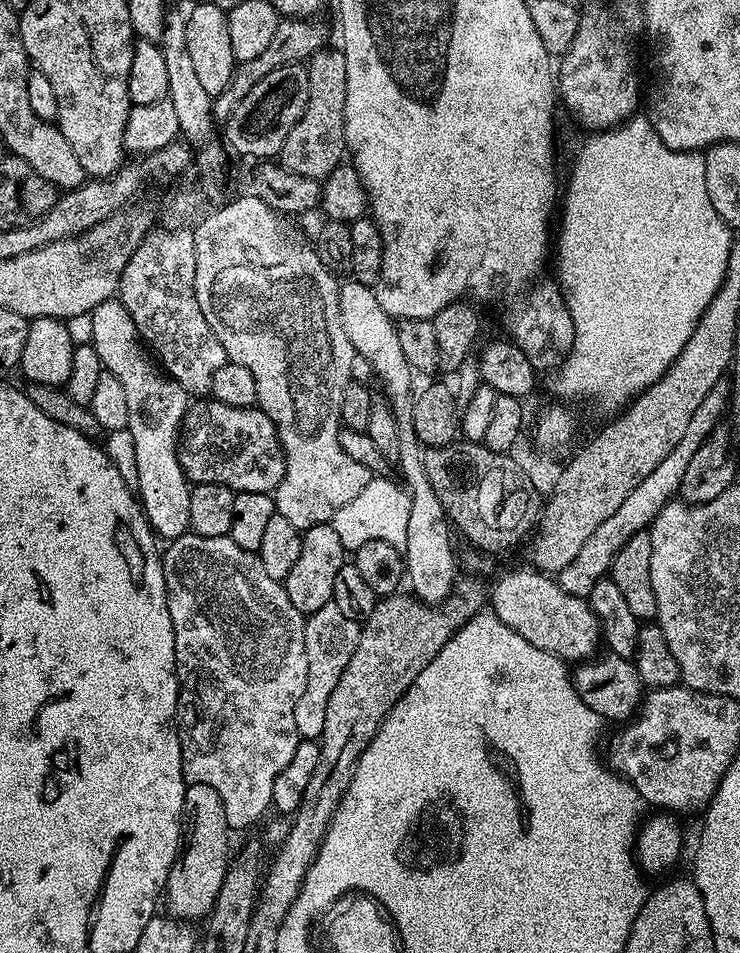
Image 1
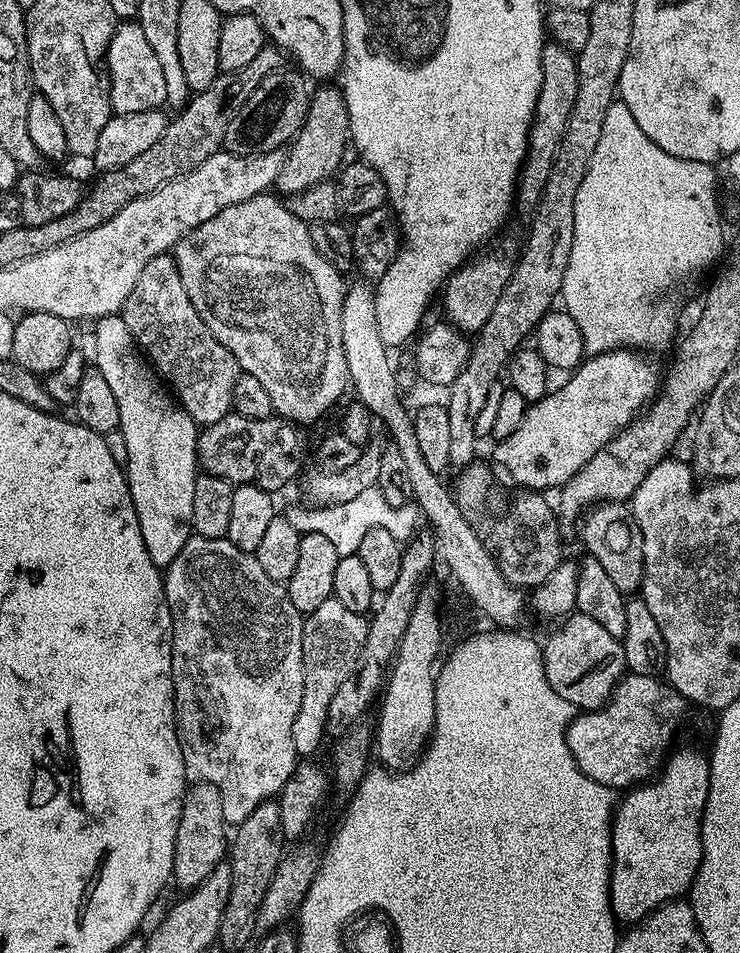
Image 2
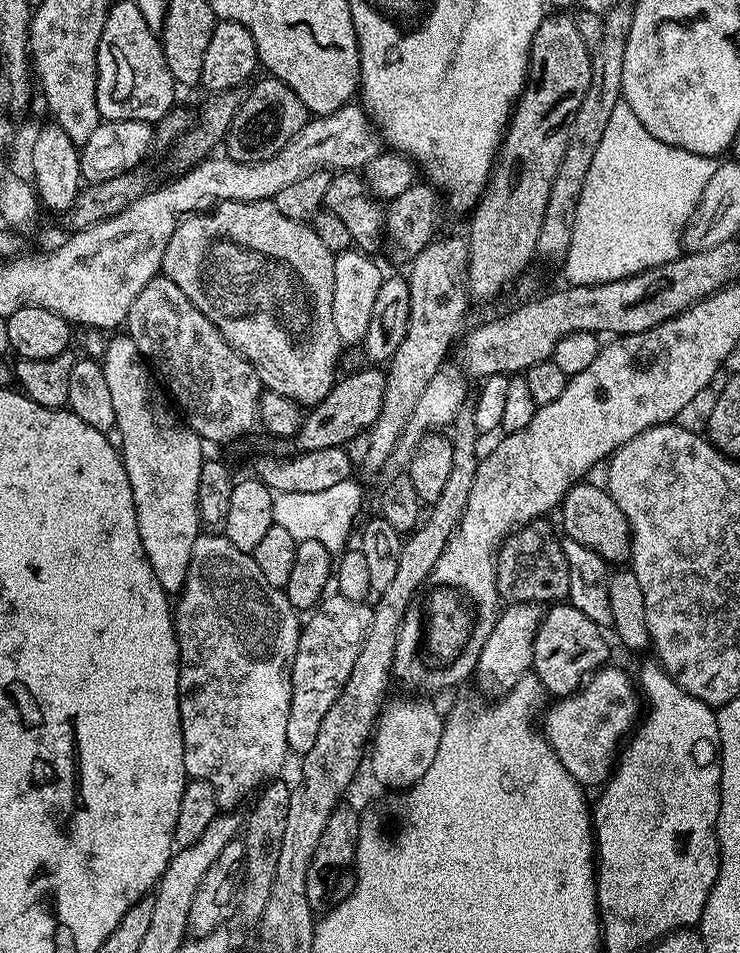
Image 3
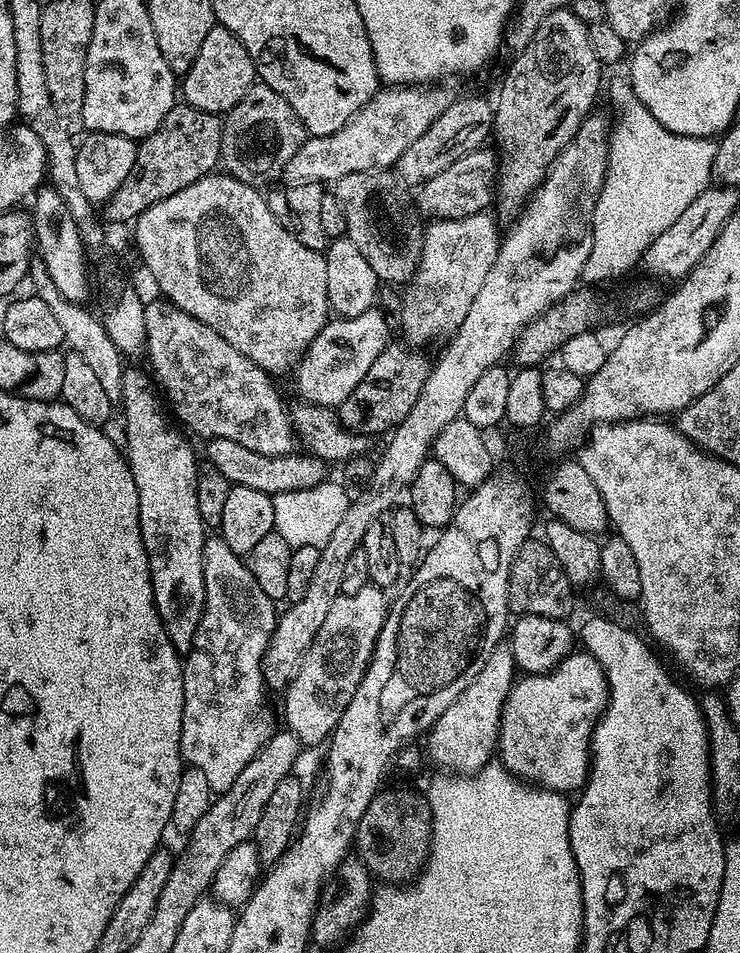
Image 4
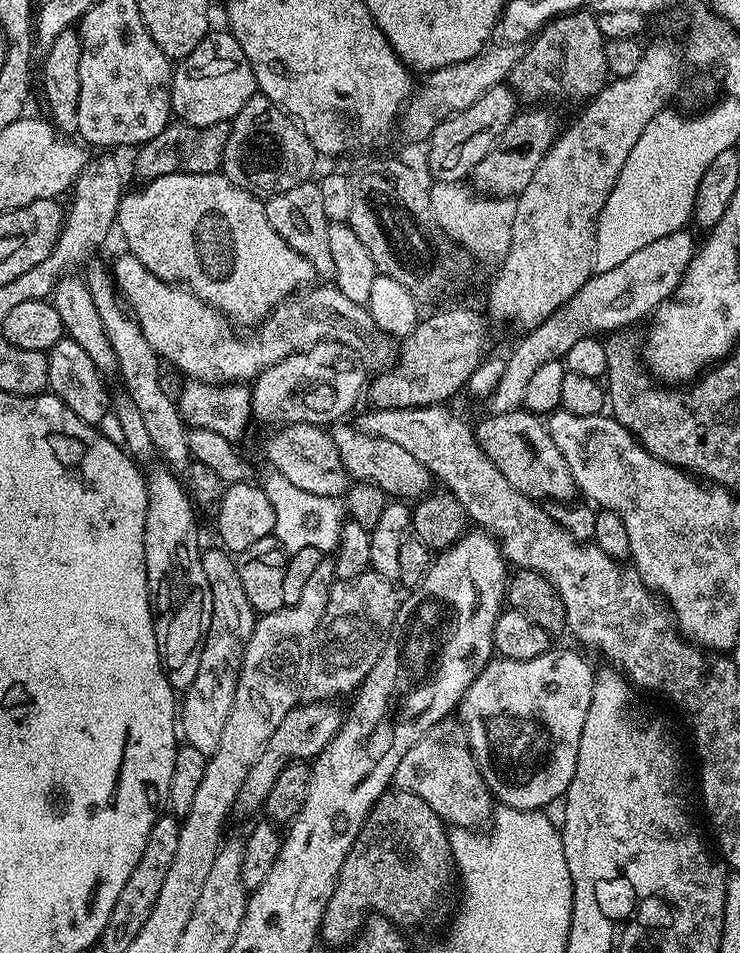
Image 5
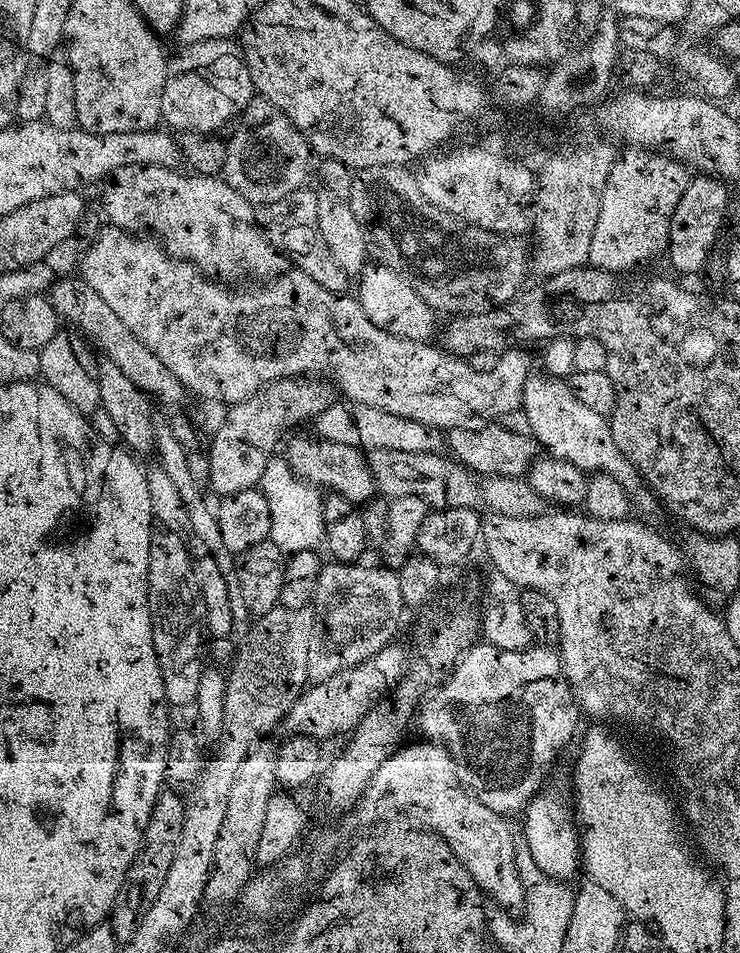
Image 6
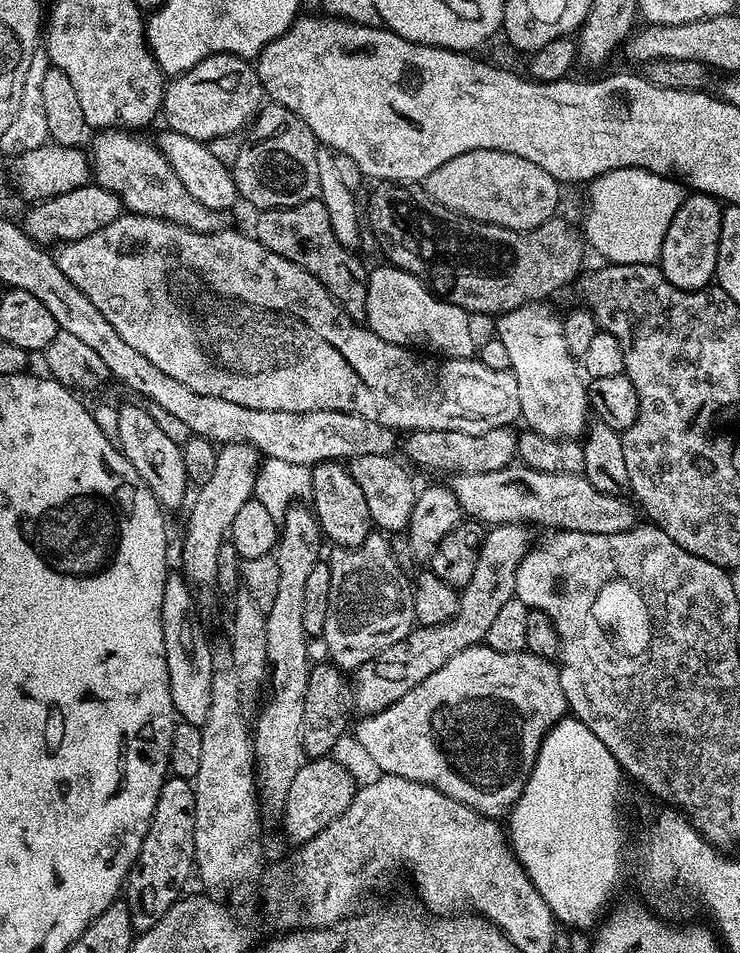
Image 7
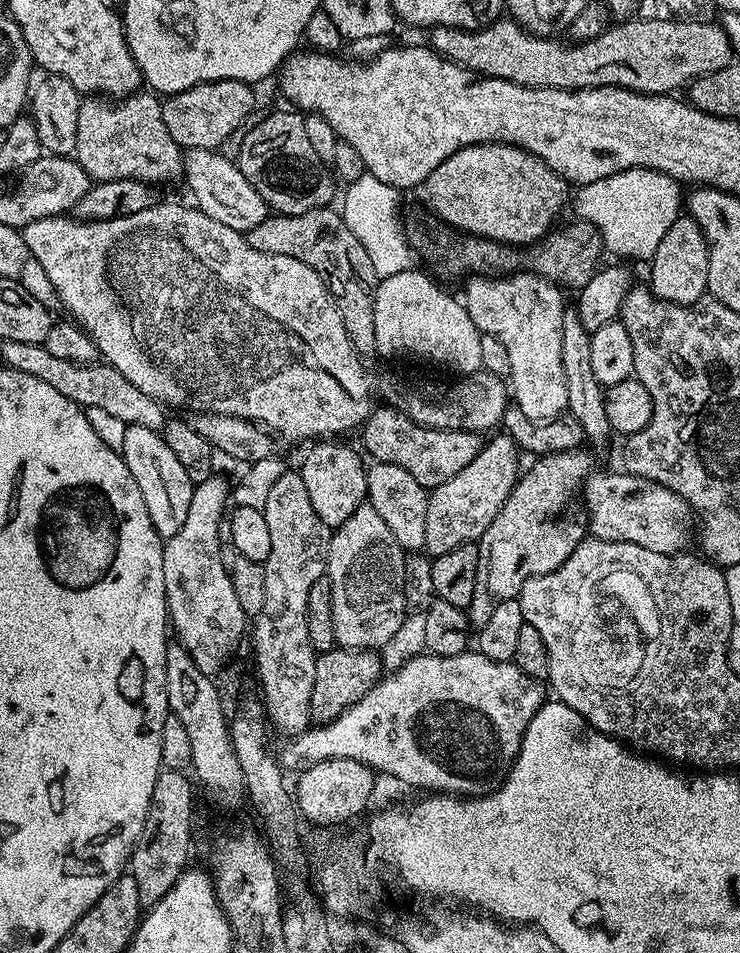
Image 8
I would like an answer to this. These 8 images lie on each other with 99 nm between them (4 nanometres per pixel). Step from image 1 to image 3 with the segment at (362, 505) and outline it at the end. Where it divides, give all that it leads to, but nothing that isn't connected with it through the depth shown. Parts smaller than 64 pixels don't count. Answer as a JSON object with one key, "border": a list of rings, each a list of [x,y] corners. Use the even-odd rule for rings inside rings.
{"border":[[[352,478],[343,480],[338,482],[338,486],[318,490],[318,494],[275,493],[272,497],[275,524],[283,526],[298,542],[302,540],[322,542],[322,546],[326,546],[328,552],[339,553],[345,547],[343,544],[347,542],[348,535],[352,532],[352,523],[360,512],[360,488],[354,480]]]}

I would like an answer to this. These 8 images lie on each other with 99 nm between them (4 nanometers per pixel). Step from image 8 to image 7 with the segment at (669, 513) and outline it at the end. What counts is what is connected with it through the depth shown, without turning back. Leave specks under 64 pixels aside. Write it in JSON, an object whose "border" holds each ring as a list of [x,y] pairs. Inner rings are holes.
{"border":[[[513,462],[497,472],[457,472],[451,480],[452,493],[458,498],[463,515],[485,526],[541,524],[547,530],[561,532],[618,534],[637,523],[637,509],[628,505],[625,497],[602,494],[579,472],[546,474],[523,462]]]}

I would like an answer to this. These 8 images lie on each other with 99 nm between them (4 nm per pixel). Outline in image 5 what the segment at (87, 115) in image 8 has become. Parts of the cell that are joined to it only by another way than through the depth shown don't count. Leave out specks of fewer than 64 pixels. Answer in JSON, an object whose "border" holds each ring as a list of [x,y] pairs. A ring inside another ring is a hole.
{"border":[[[175,172],[174,174],[166,174],[162,178],[154,178],[141,183],[139,187],[140,189],[137,192],[125,191],[120,198],[120,213],[116,215],[115,227],[118,232],[120,228],[121,234],[124,235],[124,240],[128,243],[127,251],[134,258],[138,258],[138,262],[142,262],[142,266],[146,266],[146,270],[150,270],[150,274],[162,278],[167,284],[187,288],[203,304],[209,304],[211,308],[217,308],[222,315],[231,318],[237,325],[249,324],[248,326],[255,326],[259,324],[277,304],[293,295],[297,290],[313,283],[314,273],[310,262],[306,258],[302,258],[302,254],[298,254],[298,250],[290,247],[282,238],[282,234],[278,234],[278,230],[274,230],[274,226],[270,226],[270,222],[266,218],[264,200],[258,196],[251,196],[246,190],[242,190],[242,186],[230,182],[228,177],[220,172],[207,172],[206,174]]]}

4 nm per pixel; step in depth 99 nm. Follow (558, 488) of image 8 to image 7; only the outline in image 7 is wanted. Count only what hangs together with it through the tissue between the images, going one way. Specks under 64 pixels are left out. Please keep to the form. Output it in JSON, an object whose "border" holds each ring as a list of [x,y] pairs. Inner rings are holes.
{"border":[[[497,524],[485,531],[478,566],[474,566],[474,578],[459,589],[460,605],[454,618],[445,624],[413,627],[406,638],[394,642],[394,646],[382,650],[355,669],[350,676],[350,704],[353,709],[357,708],[364,716],[386,710],[386,706],[398,702],[402,694],[410,694],[418,682],[430,678],[434,670],[446,666],[454,654],[462,654],[462,650],[484,643],[486,630],[490,630],[498,610],[515,597],[516,571],[533,543],[527,531],[531,532],[523,524]]]}

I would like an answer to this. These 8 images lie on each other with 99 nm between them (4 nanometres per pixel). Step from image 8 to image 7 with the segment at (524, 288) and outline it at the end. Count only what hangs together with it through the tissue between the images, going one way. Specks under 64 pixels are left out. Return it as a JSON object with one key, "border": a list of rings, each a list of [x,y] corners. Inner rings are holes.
{"border":[[[533,302],[503,313],[495,321],[497,324],[494,336],[495,339],[501,340],[510,354],[511,370],[518,378],[518,402],[523,423],[528,423],[525,425],[531,431],[543,436],[580,438],[585,435],[590,424],[586,380],[578,367],[577,357],[572,355],[570,346],[566,346],[561,317],[556,317],[556,312],[550,305],[548,302]]]}

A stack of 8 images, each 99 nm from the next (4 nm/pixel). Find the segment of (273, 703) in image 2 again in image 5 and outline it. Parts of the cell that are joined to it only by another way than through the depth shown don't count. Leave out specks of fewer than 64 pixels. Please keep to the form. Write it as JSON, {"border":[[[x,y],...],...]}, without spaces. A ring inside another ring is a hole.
{"border":[[[207,547],[201,553],[203,569],[206,570],[206,578],[212,591],[210,615],[198,649],[198,659],[195,661],[196,673],[193,674],[192,681],[188,684],[188,693],[182,696],[182,703],[178,708],[178,728],[182,733],[183,743],[205,754],[215,751],[227,715],[230,714],[245,644],[249,641],[258,619],[246,598],[246,590],[242,590],[233,557],[225,549],[215,547]]]}

